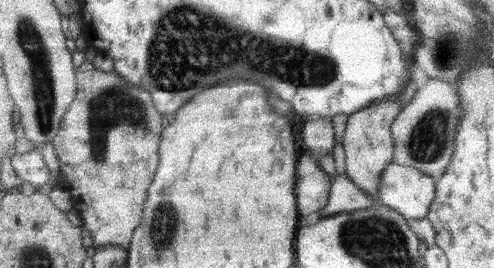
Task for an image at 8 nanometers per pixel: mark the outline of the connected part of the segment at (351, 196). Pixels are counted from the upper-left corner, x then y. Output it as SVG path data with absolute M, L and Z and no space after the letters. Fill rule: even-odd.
M341 173L336 176L335 182L333 182L330 201L326 208L323 209L321 218L338 215L339 213L363 210L379 204L380 201L361 190L351 178Z

